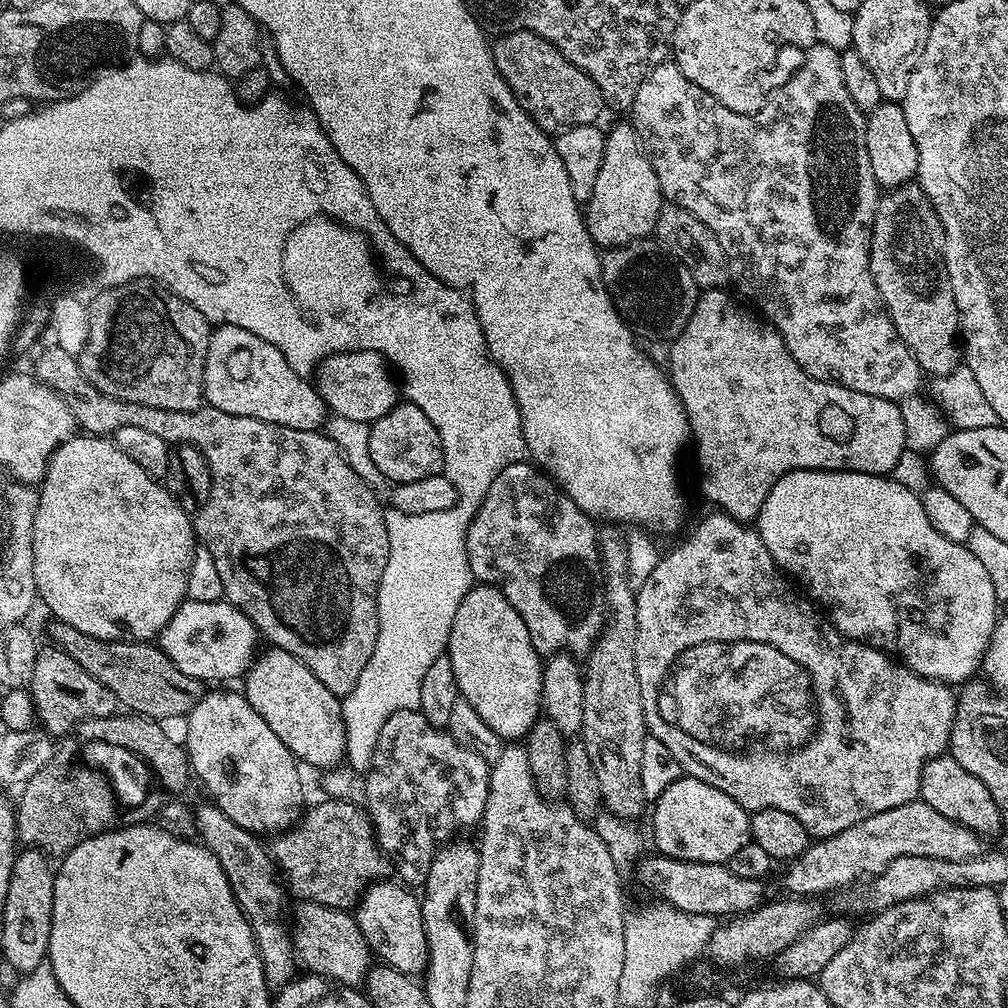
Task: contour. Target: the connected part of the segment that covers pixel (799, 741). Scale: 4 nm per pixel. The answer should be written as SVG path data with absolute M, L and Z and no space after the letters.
M742 638L742 642L734 642L734 644L726 644L726 646L684 646L682 650L678 650L670 658L670 662L664 664L664 672L660 674L660 680L658 680L656 690L654 690L654 712L658 714L660 724L668 726L670 730L676 730L676 732L684 734L688 740L694 740L696 744L700 744L704 748L716 750L716 752L732 758L732 774L734 774L734 762L750 758L750 756L758 756L760 752L770 752L770 754L778 754L778 756L790 756L790 754L798 754L798 752L806 750L822 732L820 702L822 702L822 694L816 690L814 676L806 668L806 664L802 664L796 658L792 658L788 652L784 652L780 646L776 646L768 638L766 640Z

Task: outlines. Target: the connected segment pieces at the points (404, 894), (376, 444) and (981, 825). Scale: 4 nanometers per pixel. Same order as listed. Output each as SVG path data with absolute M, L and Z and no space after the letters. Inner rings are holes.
M381 878L365 888L354 908L356 925L362 930L369 949L394 970L419 977L428 966L428 943L420 909L421 897L411 887L395 879Z
M397 402L382 418L370 425L370 458L393 485L418 482L418 478L438 476L444 470L444 439L434 430L434 422L418 406Z
M950 754L936 756L925 762L920 779L919 799L926 806L938 810L938 814L958 822L963 828L968 828L981 837L992 836L1000 828L1002 809L994 798L990 798L990 790L986 790L986 786L982 786L982 782L974 778L974 774L962 770L962 766L958 766L958 762Z

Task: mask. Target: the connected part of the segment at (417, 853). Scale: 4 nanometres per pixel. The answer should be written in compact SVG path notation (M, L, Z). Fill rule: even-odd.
M402 710L386 719L374 746L372 761L363 777L363 803L366 805L368 819L372 821L372 830L381 852L394 865L394 872L395 868L397 872L395 875L405 885L423 885L432 859L436 857L441 845L451 837L448 836L451 832L456 832L459 828L475 829L483 821L489 771L489 761L458 743L451 732L435 728L420 711Z

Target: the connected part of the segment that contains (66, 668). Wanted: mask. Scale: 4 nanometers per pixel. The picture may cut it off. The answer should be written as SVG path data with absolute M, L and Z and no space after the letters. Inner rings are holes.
M58 646L41 647L36 653L34 674L30 691L36 707L36 719L39 727L53 737L60 738L68 731L75 729L83 720L106 718L117 711L116 696L102 682L98 682L70 654L66 654Z

